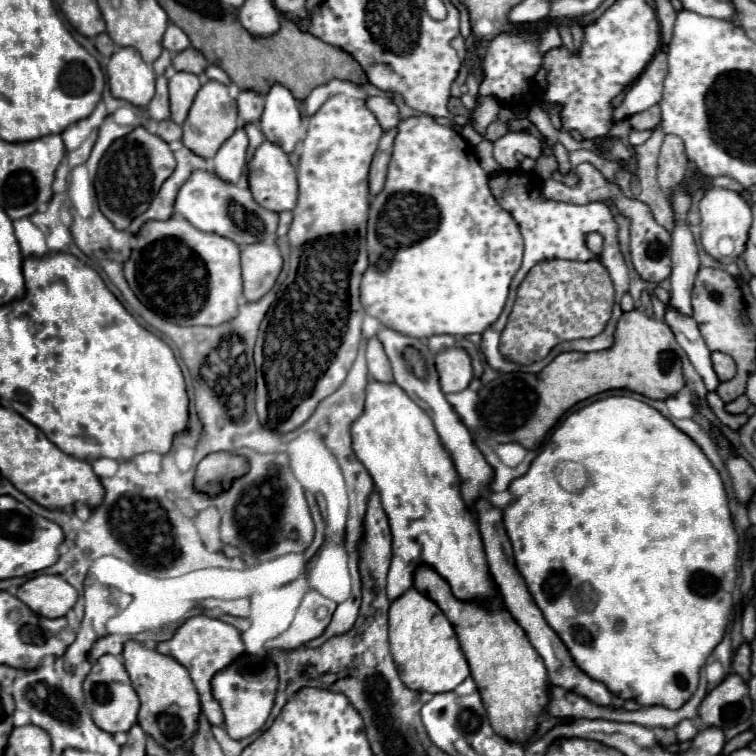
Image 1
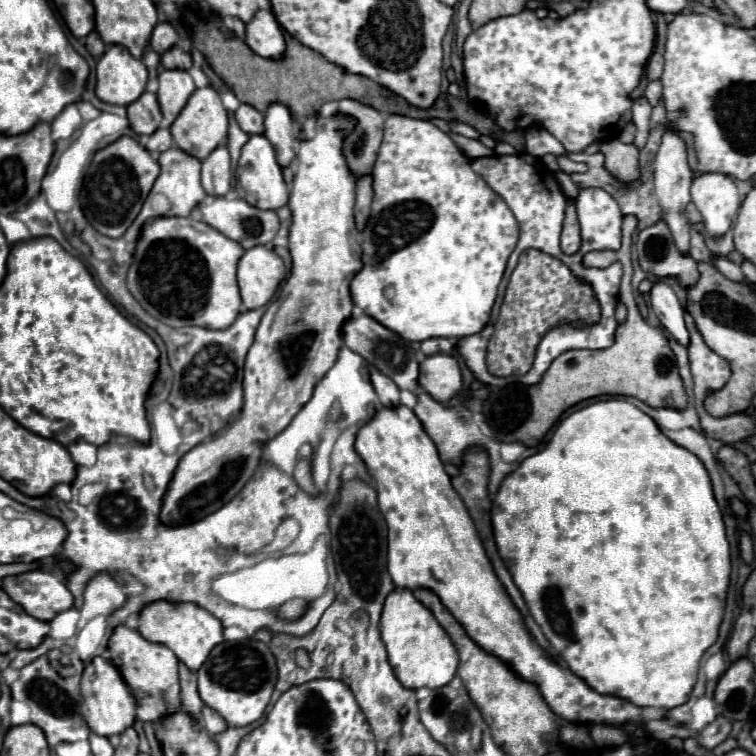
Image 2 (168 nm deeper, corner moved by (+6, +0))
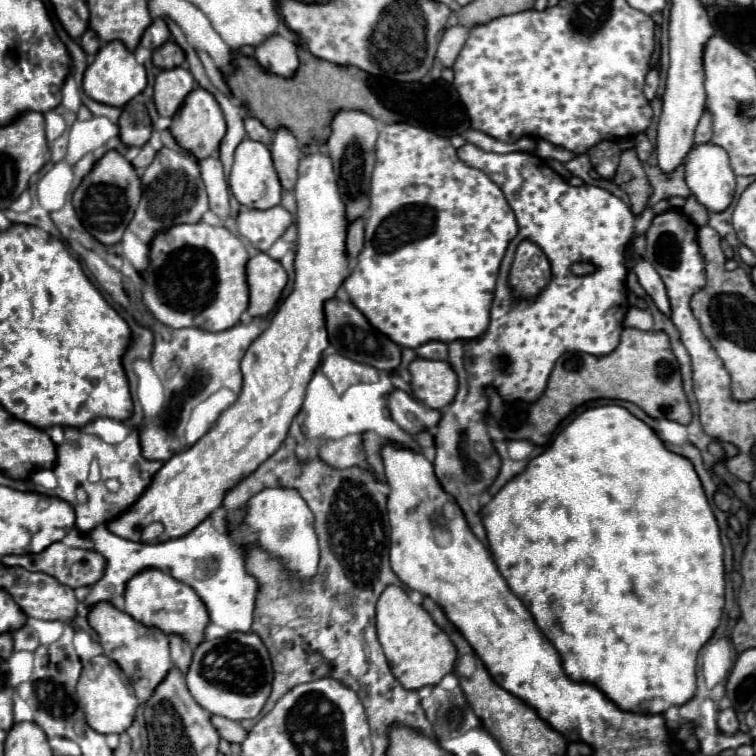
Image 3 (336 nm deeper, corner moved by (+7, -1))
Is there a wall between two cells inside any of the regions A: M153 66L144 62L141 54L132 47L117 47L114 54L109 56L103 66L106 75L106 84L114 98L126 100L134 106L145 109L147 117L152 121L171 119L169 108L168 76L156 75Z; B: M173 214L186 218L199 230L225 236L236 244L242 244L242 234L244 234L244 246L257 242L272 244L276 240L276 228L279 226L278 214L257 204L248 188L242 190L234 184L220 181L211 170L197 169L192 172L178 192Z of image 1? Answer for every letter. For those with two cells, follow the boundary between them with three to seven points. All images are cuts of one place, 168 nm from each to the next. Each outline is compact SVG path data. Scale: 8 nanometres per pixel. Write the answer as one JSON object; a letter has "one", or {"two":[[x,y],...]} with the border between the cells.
{"A":{"two":[[157,76],[154,80],[153,95],[145,108]]},"B":"one"}

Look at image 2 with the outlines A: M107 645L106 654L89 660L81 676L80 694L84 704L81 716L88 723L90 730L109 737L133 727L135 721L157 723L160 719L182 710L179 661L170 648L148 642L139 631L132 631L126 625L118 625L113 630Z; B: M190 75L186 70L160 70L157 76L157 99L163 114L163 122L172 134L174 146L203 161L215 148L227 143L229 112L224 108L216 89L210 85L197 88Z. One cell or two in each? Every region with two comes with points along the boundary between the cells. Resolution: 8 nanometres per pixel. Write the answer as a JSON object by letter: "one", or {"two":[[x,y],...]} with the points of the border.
{"A":{"two":[[106,654],[135,699],[134,715],[137,720]]},"B":{"two":[[197,88],[187,98],[185,104],[168,126]]}}

